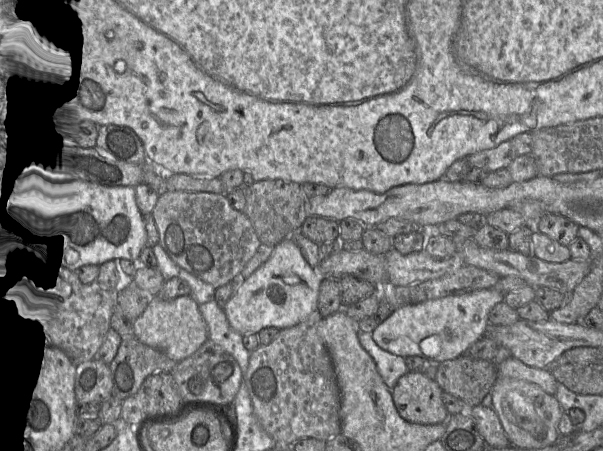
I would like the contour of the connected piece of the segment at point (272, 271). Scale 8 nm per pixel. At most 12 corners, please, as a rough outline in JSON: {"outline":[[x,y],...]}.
{"outline":[[296,242],[275,245],[223,307],[242,335],[318,309],[322,278]]}

